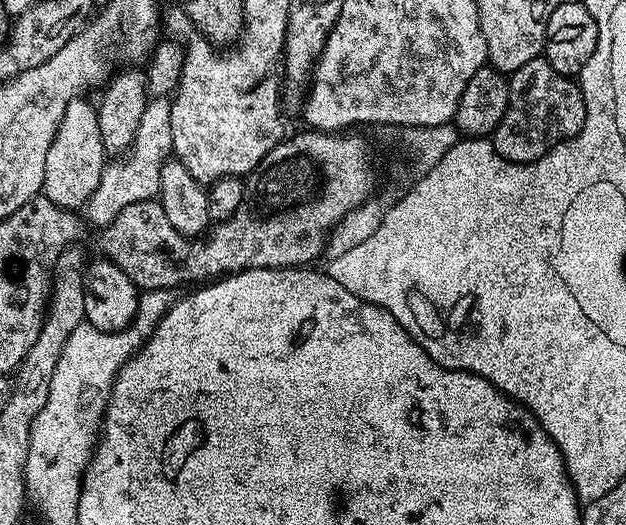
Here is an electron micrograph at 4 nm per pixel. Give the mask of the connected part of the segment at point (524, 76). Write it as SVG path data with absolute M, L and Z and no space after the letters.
M537 58L508 76L506 114L490 139L502 158L519 164L531 164L546 155L555 144L577 136L585 118L586 106L579 83L571 76L558 74L548 60Z

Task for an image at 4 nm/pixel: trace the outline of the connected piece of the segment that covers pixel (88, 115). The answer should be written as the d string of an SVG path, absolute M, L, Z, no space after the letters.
M88 98L71 100L62 114L62 122L54 134L54 142L50 142L50 150L46 150L46 170L44 171L44 186L42 194L58 207L69 210L80 210L87 205L94 190L98 190L98 182L104 173L106 153L102 146L102 134L98 134L97 105Z

